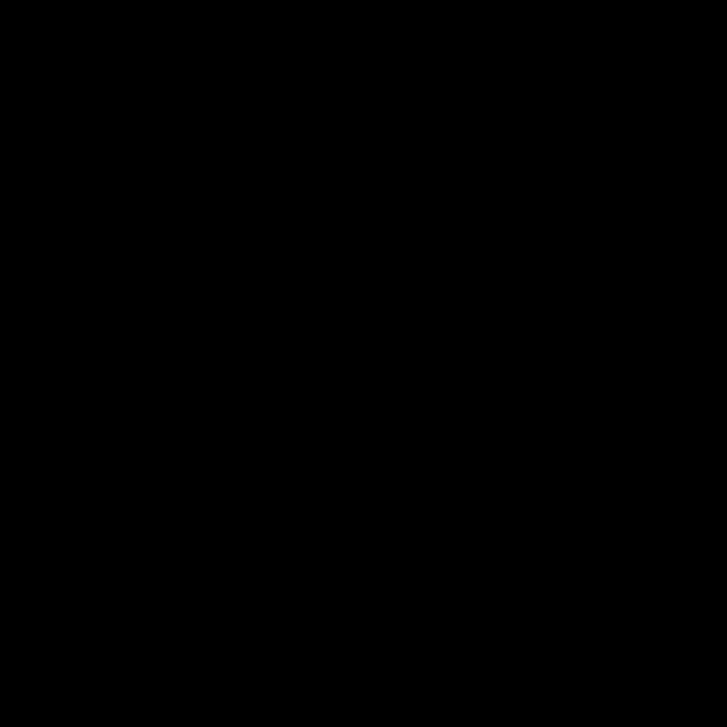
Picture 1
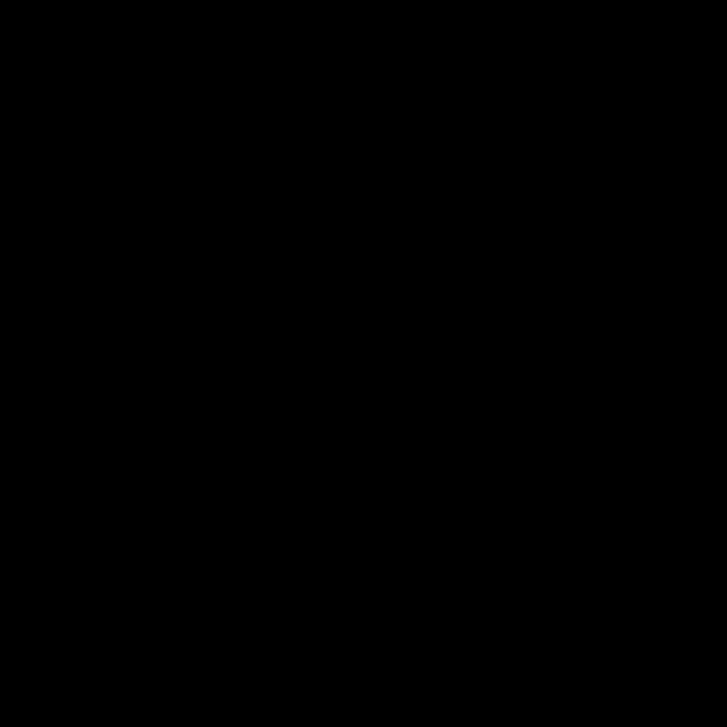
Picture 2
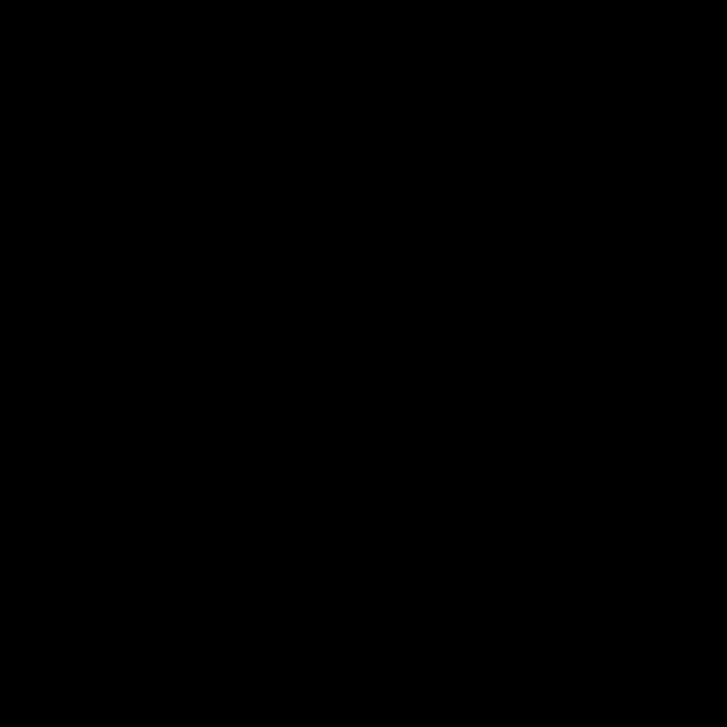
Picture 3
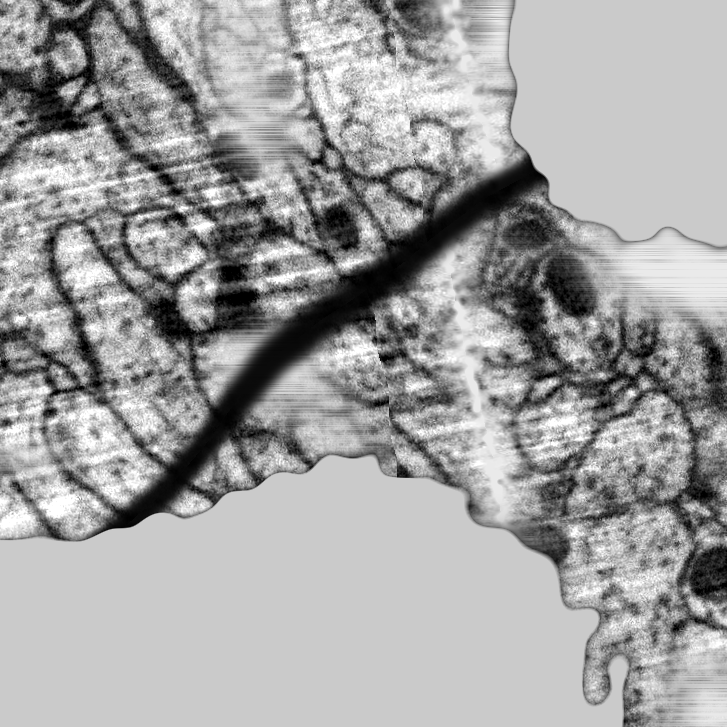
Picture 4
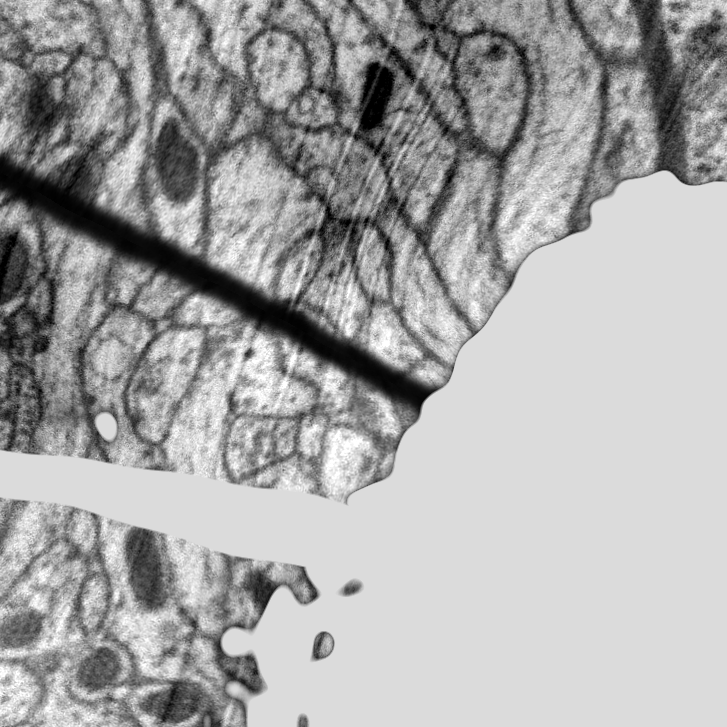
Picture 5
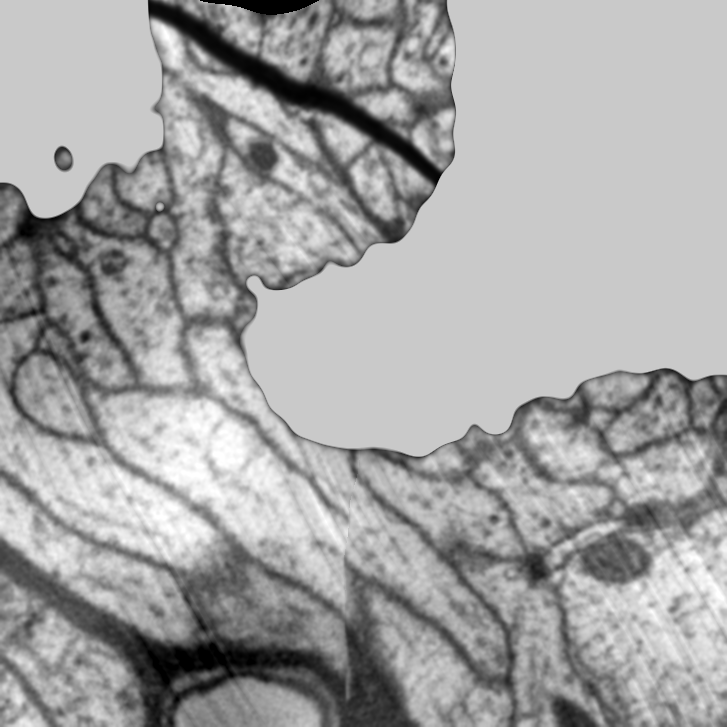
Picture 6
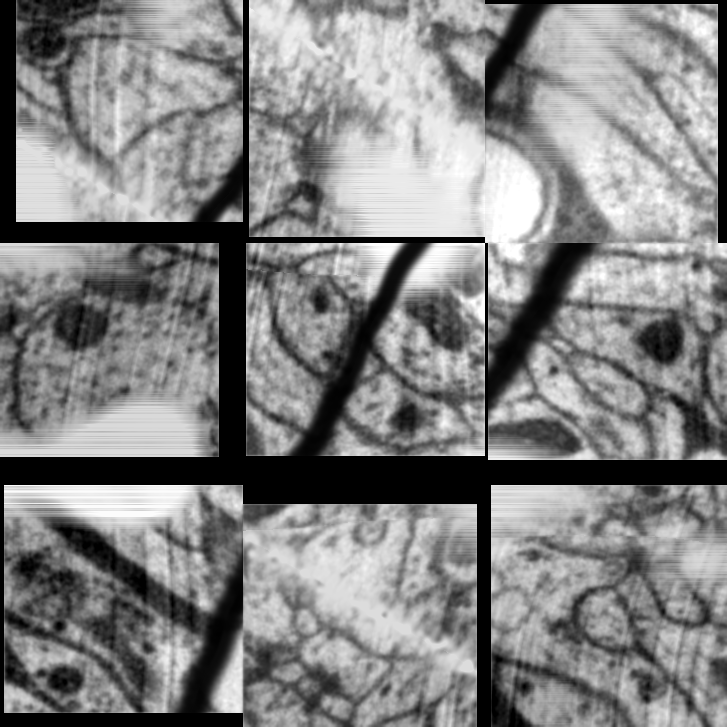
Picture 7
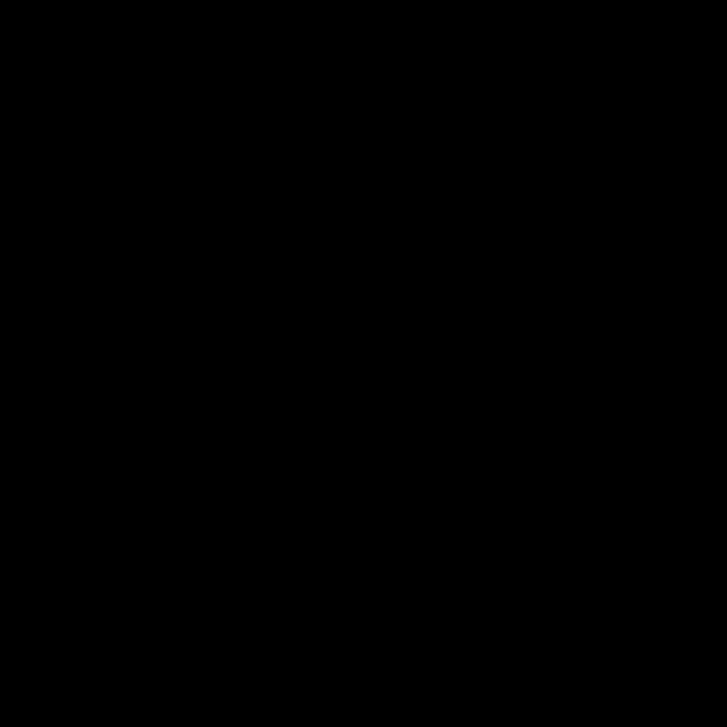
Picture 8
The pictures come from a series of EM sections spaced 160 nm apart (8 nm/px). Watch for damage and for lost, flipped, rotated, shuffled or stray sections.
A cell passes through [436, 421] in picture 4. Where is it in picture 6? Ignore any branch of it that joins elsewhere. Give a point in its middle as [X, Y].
[545, 510]

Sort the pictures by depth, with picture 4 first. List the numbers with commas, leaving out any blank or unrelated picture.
4, 5, 6, 7

